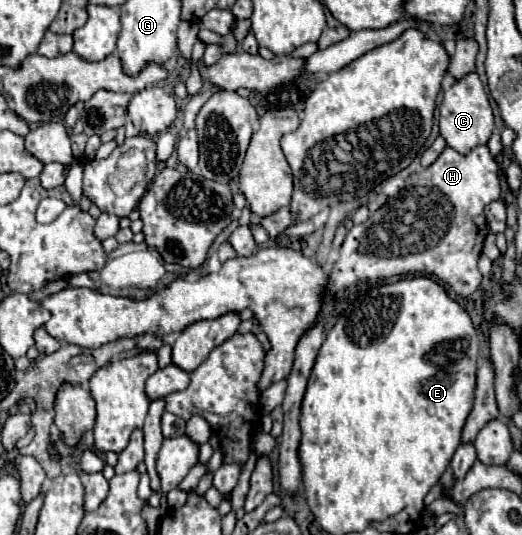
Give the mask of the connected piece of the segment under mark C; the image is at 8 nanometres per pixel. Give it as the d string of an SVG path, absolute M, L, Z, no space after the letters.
M474 72L462 78L462 82L454 82L452 88L444 92L444 100L440 104L440 134L446 138L446 144L460 154L468 154L476 146L486 146L492 132L494 116L478 74Z

